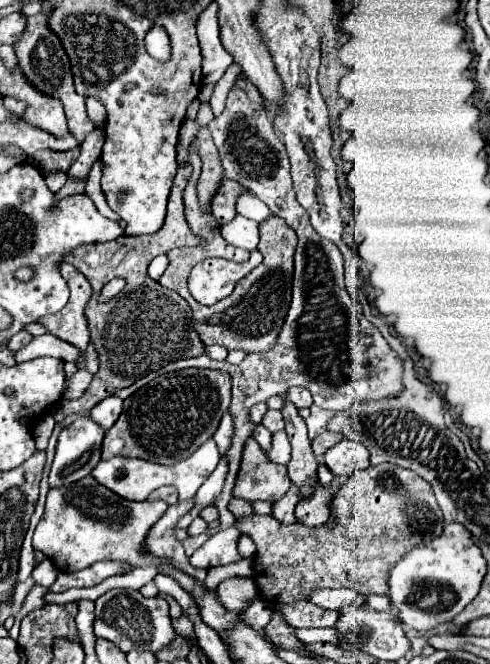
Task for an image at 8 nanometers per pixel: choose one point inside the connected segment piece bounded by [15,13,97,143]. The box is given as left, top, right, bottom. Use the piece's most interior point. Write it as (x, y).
(41, 55)

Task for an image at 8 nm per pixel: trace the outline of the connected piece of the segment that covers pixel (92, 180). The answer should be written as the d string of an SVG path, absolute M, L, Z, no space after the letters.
M97 159L89 171L89 179L87 179L87 186L85 194L95 203L98 211L105 217L118 222L120 220L119 215L113 212L113 210L106 203L105 197L101 190L101 161Z

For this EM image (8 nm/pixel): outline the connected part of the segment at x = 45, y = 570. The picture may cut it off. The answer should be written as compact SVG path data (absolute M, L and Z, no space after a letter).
M49 559L41 561L35 569L33 569L33 579L37 585L43 585L43 587L51 587L53 581L57 577L57 569L53 567L53 563Z

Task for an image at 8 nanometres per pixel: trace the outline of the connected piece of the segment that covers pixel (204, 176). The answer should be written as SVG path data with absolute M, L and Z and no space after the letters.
M201 127L197 133L197 149L203 161L203 171L197 181L197 195L199 195L199 205L203 211L211 211L211 199L217 193L217 189L223 183L225 169L219 159L219 151L209 135L207 127Z

